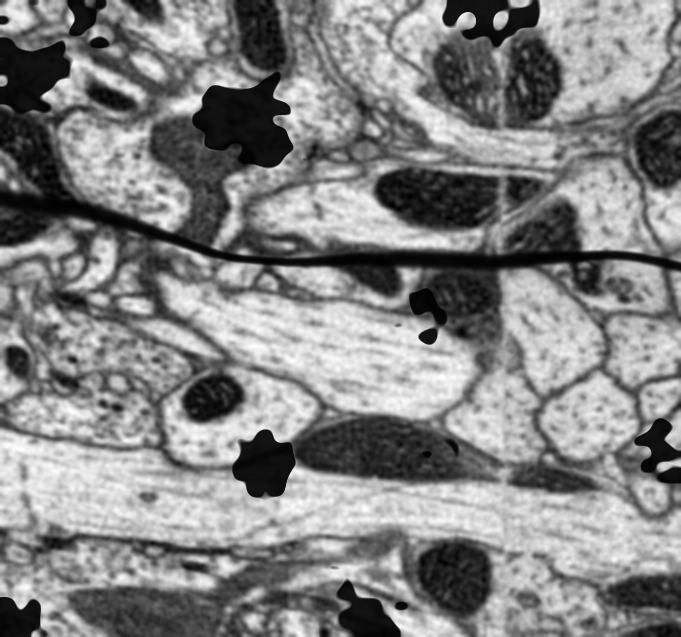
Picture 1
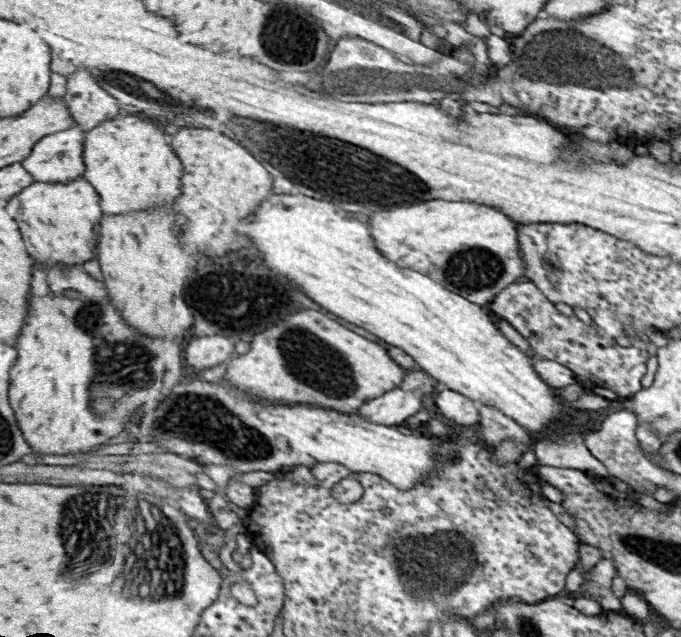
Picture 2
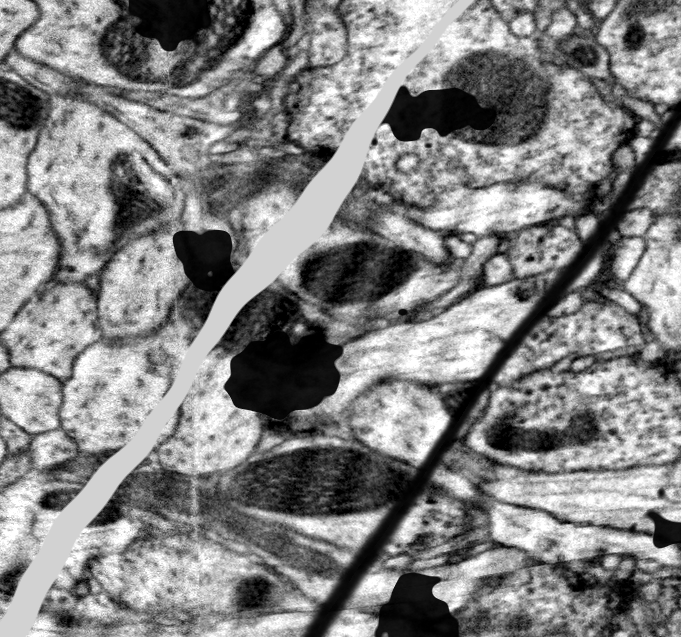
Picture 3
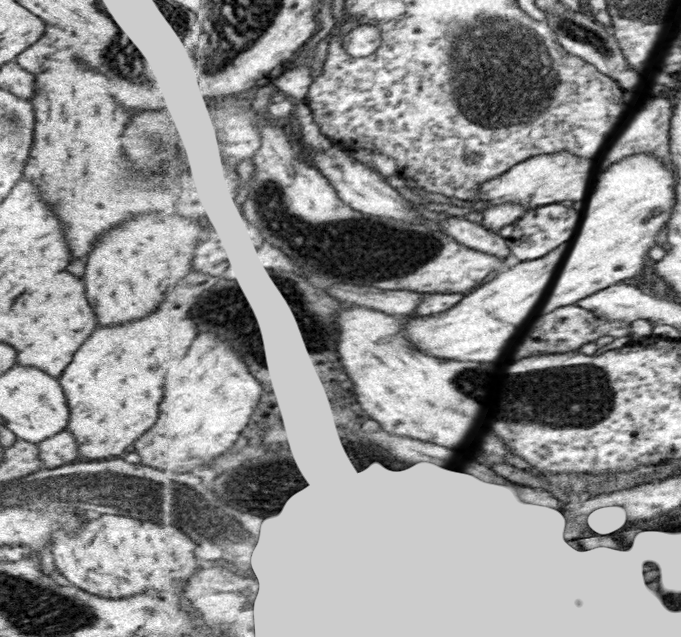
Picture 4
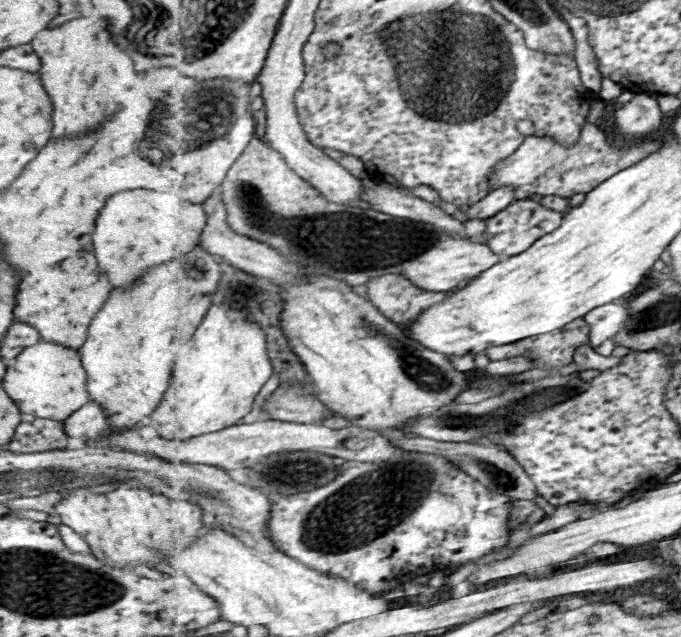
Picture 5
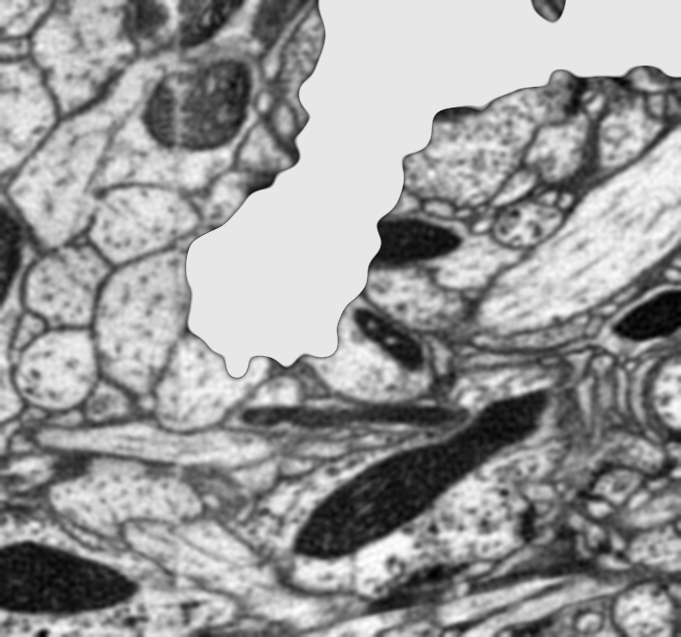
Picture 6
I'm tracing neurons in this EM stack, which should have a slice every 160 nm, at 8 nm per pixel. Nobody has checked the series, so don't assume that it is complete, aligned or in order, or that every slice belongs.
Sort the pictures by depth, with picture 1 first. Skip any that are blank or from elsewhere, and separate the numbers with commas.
1, 2, 3, 4, 5, 6

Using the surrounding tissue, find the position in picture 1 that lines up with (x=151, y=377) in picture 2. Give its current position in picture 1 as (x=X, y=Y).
(x=507, y=235)

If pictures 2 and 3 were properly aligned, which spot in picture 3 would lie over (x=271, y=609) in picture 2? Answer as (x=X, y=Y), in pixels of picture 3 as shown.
(x=342, y=21)

